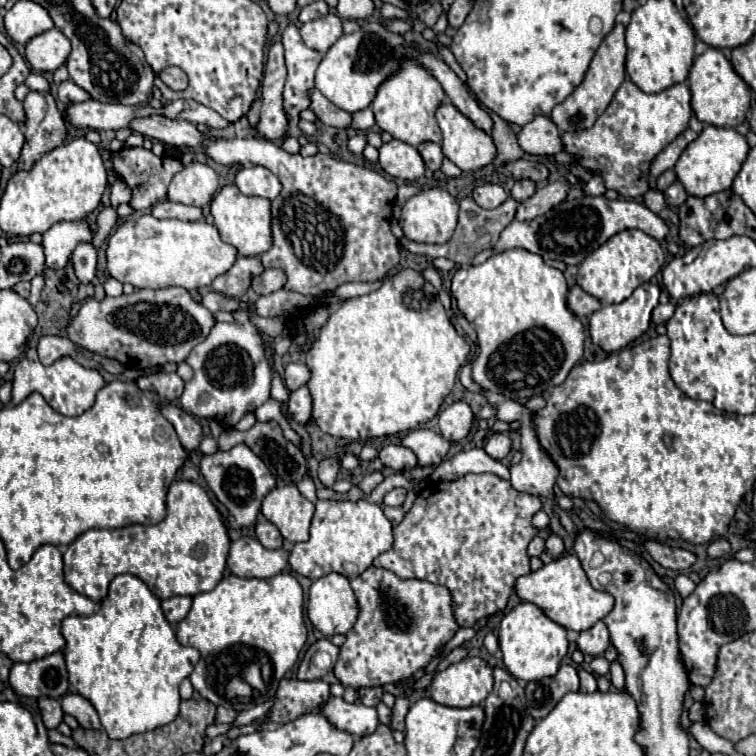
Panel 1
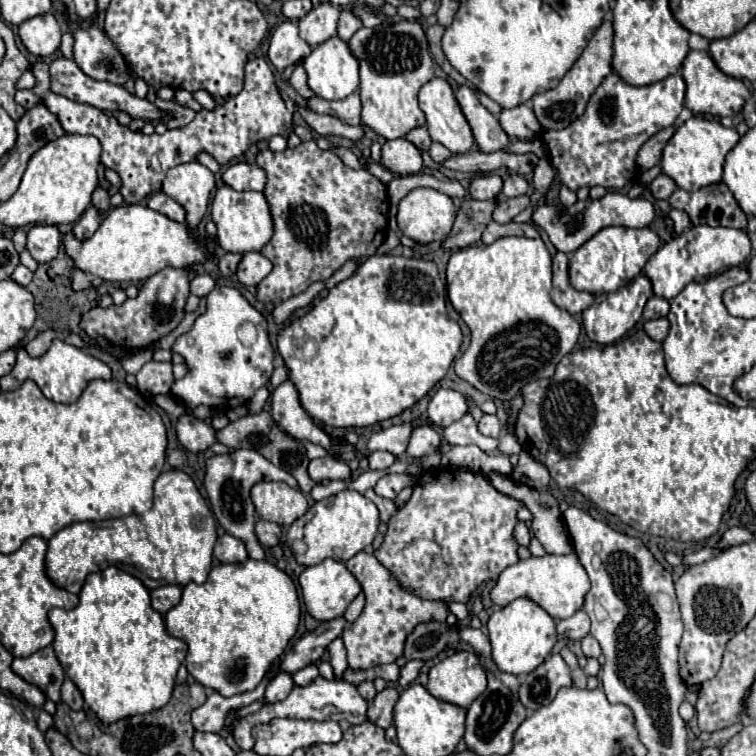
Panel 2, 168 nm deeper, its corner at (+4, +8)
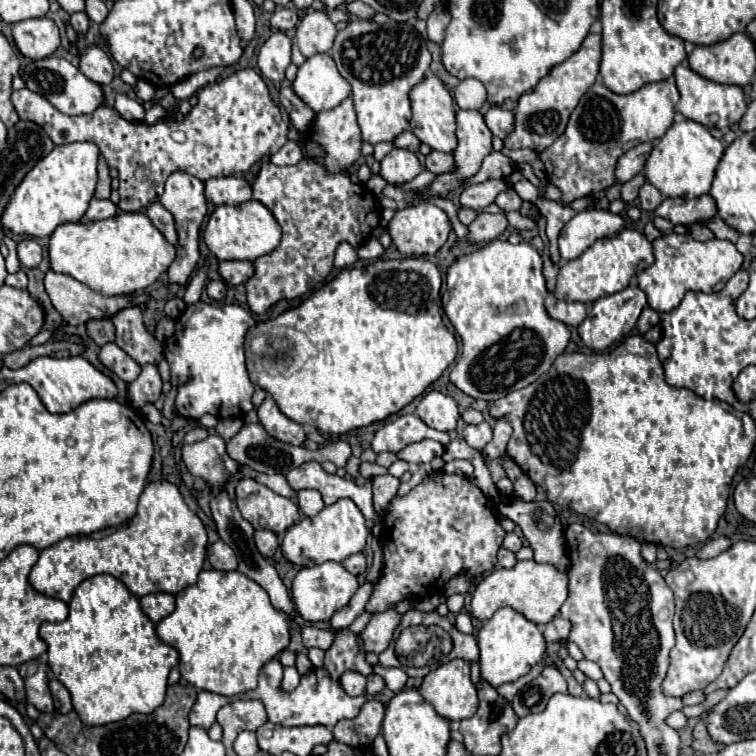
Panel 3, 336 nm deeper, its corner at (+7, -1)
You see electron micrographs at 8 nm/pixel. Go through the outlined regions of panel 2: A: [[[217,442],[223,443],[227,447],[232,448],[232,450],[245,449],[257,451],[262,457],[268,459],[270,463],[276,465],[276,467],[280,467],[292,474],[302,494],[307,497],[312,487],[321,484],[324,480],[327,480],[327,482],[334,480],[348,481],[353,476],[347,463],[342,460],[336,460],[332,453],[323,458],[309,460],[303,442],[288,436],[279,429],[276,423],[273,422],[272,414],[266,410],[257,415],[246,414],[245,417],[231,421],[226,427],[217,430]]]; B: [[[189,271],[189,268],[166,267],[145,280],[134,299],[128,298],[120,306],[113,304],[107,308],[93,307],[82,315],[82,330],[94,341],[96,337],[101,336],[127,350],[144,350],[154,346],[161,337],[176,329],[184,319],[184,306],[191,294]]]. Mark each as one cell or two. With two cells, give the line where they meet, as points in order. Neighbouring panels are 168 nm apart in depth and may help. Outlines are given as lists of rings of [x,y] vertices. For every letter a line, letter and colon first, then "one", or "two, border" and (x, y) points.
A: two, border (309, 460), (306, 464), (307, 474), (317, 483)
B: one

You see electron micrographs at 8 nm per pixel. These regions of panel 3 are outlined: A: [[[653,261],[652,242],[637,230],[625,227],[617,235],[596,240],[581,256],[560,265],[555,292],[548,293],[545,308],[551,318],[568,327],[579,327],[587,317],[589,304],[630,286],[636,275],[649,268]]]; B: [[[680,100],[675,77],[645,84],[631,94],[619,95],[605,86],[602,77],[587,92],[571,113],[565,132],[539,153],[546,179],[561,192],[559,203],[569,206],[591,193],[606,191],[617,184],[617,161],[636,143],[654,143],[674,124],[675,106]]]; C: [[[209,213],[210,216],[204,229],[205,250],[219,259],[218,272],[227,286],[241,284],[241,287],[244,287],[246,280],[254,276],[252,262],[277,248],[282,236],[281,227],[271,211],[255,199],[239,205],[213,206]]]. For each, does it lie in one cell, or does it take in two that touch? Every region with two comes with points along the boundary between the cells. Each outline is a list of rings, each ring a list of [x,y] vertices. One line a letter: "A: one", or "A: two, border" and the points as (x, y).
A: two, border (553, 294), (559, 299), (580, 301), (588, 304)
B: one
C: two, border (219, 261), (246, 259), (251, 262)

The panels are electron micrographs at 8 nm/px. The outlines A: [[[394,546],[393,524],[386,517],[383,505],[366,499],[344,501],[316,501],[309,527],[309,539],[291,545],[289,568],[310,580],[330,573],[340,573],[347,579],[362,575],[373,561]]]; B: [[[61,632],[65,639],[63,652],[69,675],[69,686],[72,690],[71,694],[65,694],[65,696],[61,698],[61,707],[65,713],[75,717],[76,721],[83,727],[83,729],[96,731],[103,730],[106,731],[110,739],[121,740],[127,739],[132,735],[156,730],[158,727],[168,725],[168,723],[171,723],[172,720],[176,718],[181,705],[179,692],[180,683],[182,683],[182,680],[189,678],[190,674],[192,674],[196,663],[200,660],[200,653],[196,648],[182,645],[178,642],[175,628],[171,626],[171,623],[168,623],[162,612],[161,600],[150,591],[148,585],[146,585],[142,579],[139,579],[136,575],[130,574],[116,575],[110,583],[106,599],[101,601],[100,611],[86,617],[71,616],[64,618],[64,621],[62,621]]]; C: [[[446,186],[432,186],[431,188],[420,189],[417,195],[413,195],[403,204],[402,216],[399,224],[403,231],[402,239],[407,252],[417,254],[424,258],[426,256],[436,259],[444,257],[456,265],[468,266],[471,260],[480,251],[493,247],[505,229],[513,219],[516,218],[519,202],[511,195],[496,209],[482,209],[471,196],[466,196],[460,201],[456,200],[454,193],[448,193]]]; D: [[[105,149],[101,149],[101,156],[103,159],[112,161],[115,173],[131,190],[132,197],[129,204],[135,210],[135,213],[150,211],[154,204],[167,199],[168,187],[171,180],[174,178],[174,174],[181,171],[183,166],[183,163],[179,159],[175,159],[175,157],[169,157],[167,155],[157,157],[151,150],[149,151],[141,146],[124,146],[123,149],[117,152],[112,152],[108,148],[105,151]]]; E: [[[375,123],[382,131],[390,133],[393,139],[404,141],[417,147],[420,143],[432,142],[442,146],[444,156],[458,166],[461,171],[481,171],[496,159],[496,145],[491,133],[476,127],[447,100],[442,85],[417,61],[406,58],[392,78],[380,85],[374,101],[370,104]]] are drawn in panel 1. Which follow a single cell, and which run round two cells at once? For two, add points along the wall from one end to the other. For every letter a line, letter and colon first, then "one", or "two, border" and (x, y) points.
A: one
B: two, border (72, 692), (75, 691), (80, 694), (93, 706), (103, 729)
C: two, border (459, 201), (454, 229), (451, 237), (445, 242), (421, 243), (403, 236)
D: one
E: two, border (446, 99), (435, 110), (436, 122), (441, 131), (441, 143)

